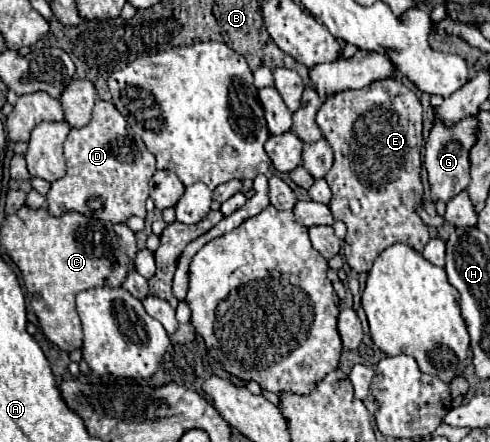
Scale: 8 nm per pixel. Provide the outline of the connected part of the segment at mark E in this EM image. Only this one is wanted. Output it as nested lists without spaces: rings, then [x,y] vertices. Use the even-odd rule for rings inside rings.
[[[395,77],[373,81],[363,89],[349,89],[333,93],[325,99],[317,111],[317,125],[323,131],[323,137],[335,151],[335,163],[325,175],[333,197],[329,209],[333,219],[339,219],[347,225],[345,237],[345,259],[355,273],[369,273],[375,257],[393,243],[407,243],[415,251],[423,251],[429,241],[429,229],[417,215],[417,207],[423,203],[423,183],[421,183],[421,103],[417,95],[405,87]],[[357,199],[359,209],[351,207],[351,201]]]

